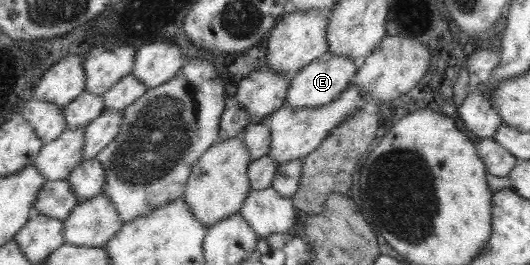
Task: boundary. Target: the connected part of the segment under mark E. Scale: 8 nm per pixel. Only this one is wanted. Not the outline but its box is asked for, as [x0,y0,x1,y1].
[288,52,359,109]

